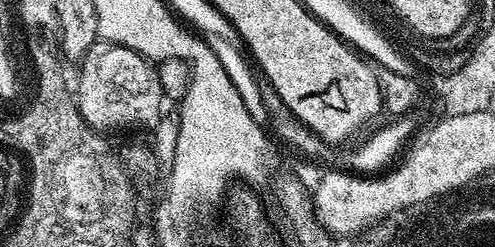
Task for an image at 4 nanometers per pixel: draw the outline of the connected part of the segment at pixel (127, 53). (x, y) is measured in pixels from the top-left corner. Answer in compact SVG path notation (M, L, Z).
M98 43L82 58L79 65L79 79L75 81L75 100L77 109L89 126L99 133L131 125L153 125L161 113L163 105L163 85L156 71L158 69L148 58L131 48L119 45Z

